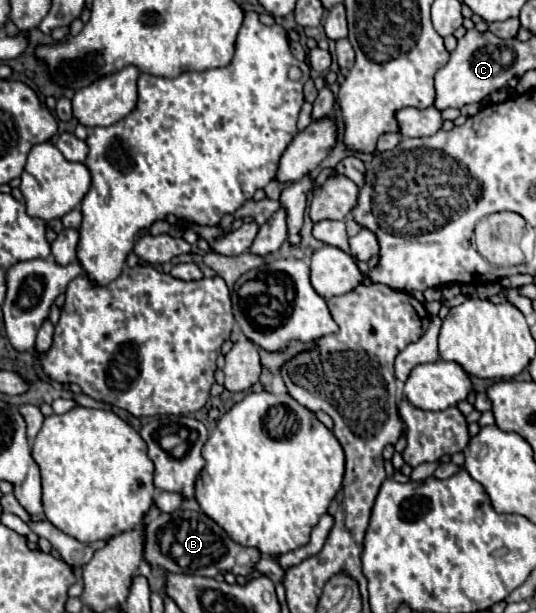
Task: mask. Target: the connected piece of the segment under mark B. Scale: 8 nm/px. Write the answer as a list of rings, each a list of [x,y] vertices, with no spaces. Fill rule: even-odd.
[[[177,509],[173,513],[153,513],[147,517],[145,525],[145,559],[165,571],[171,573],[191,573],[217,577],[219,573],[233,573],[235,577],[251,575],[255,571],[255,563],[261,559],[261,551],[243,547],[235,543],[213,519],[205,513]]]

